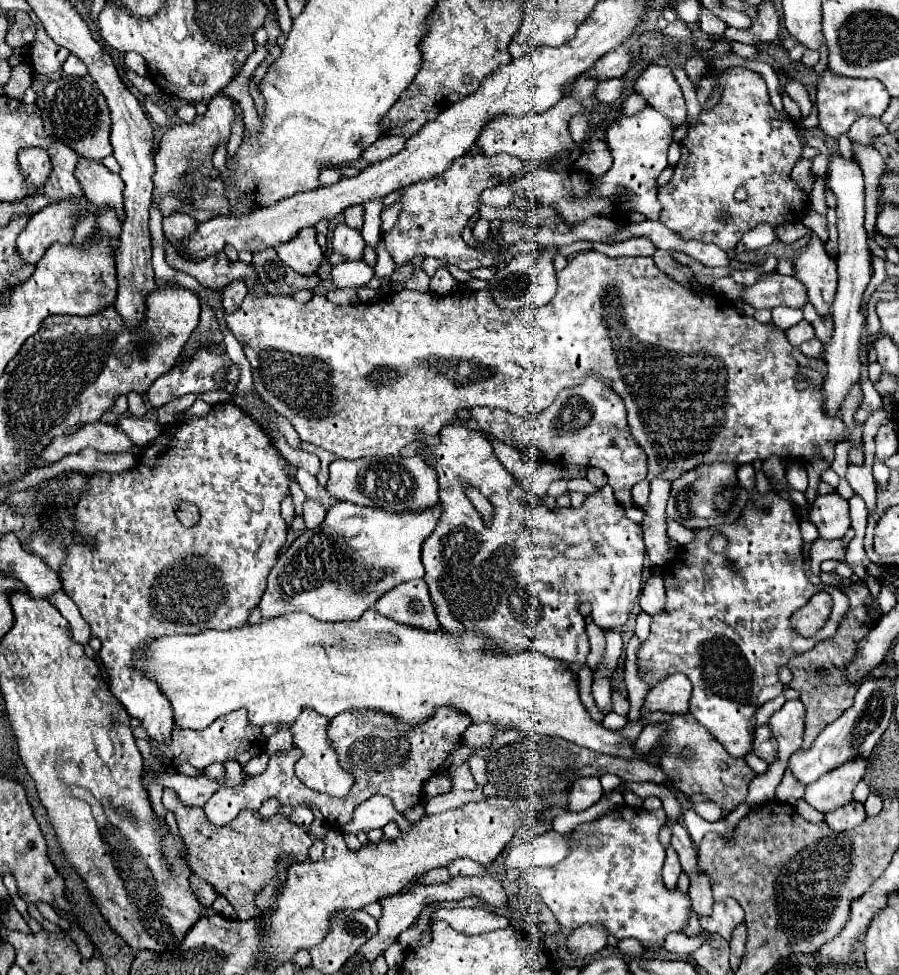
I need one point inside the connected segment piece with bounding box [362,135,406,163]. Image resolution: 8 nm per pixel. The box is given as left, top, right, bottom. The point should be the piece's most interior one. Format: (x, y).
(385, 146)

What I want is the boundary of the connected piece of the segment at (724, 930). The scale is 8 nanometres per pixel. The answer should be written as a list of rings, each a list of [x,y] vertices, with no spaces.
[[[724,901],[724,903],[714,903],[714,913],[712,917],[706,917],[702,923],[704,931],[718,933],[726,941],[730,941],[734,927],[744,923],[744,911],[736,901]]]

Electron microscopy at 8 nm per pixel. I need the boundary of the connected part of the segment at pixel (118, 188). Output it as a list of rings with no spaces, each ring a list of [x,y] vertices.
[[[80,159],[80,165],[76,167],[76,177],[84,189],[84,197],[98,209],[112,209],[118,217],[118,221],[126,219],[124,205],[122,205],[122,191],[124,181],[120,175],[106,169],[102,163],[96,163],[92,159]]]

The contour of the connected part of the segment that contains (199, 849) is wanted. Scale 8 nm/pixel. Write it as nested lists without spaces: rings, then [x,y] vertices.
[[[164,789],[162,803],[176,815],[178,831],[190,853],[188,861],[192,871],[212,885],[218,895],[224,895],[242,921],[258,915],[254,909],[254,895],[262,891],[268,881],[278,877],[276,859],[282,853],[290,853],[294,863],[304,863],[308,859],[312,839],[308,837],[306,829],[290,823],[284,815],[272,815],[270,819],[264,819],[258,813],[240,811],[234,821],[218,827],[208,821],[202,807],[184,807],[172,789]]]

